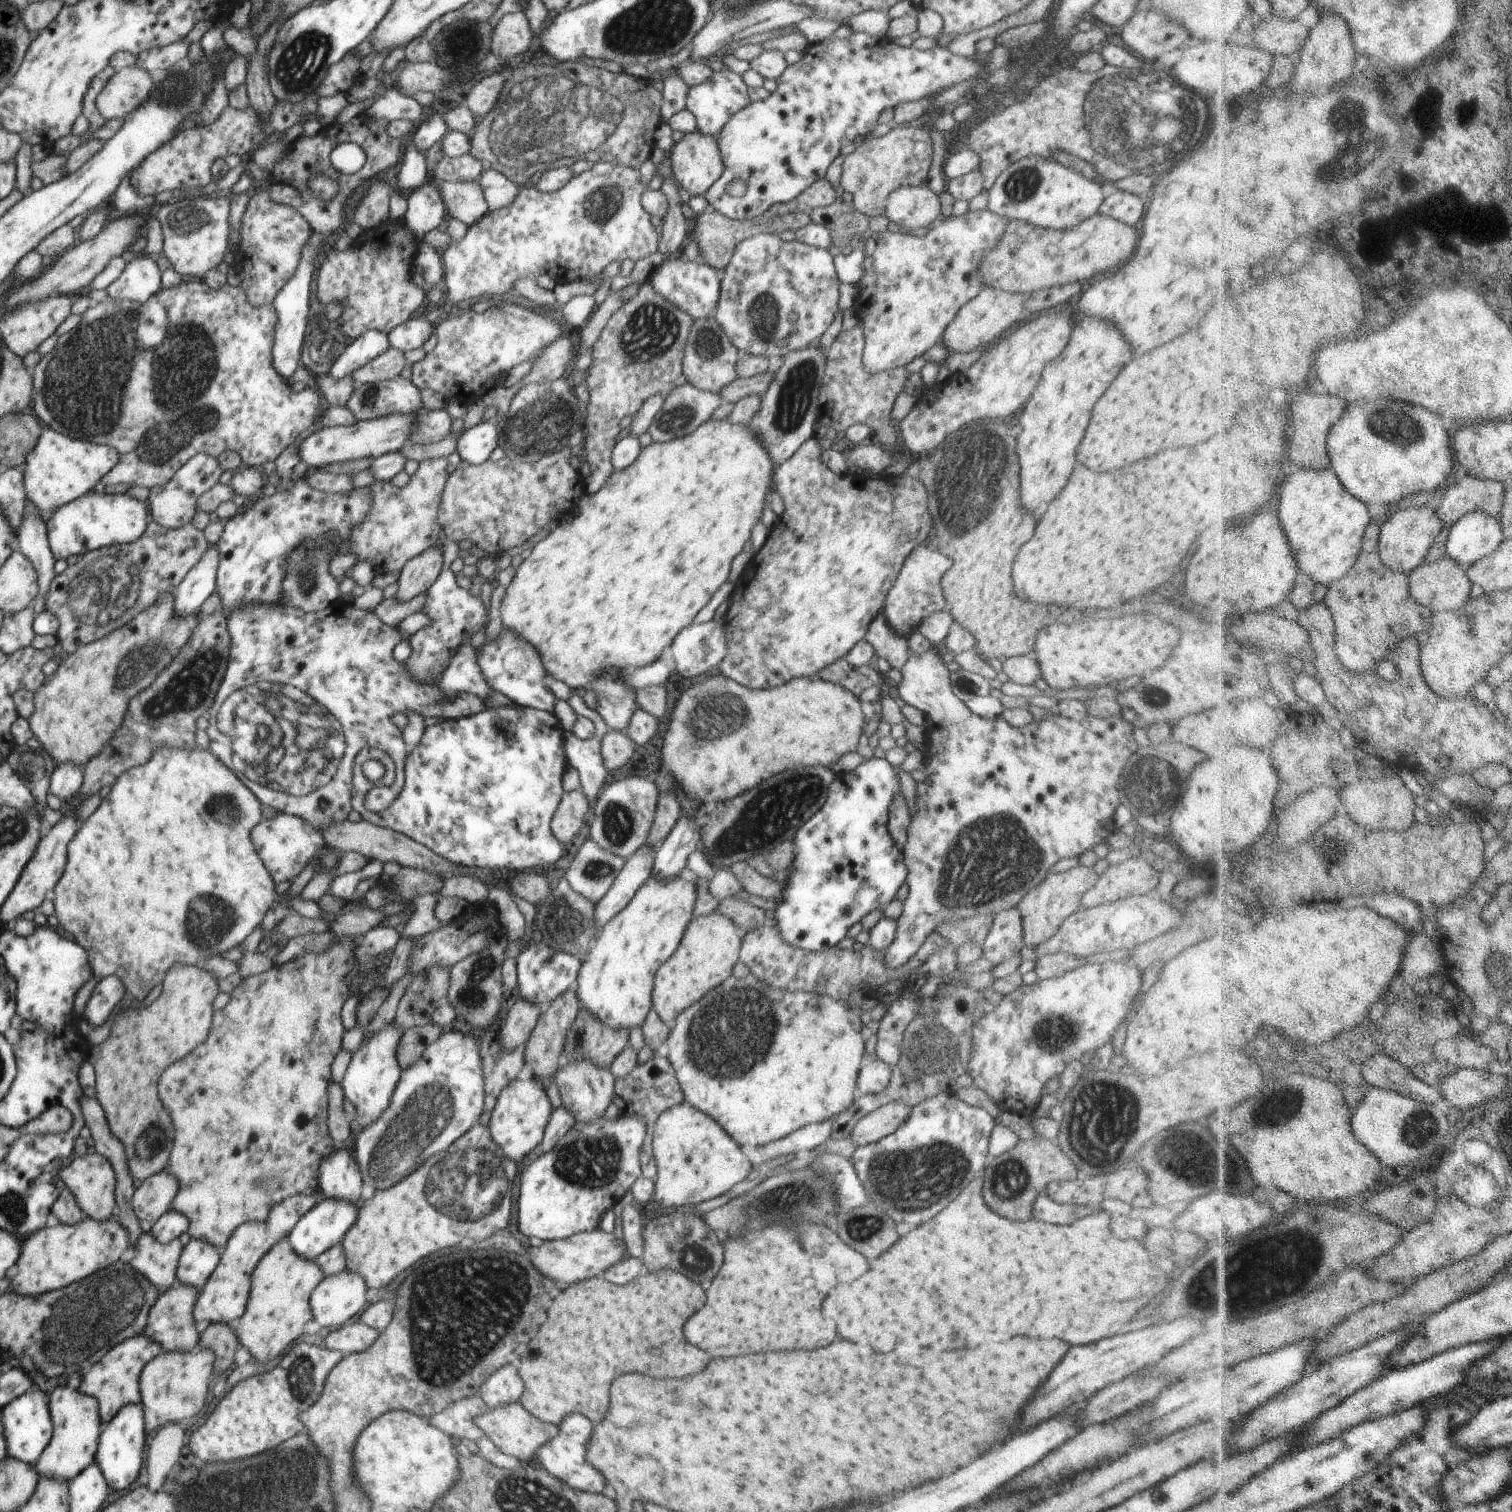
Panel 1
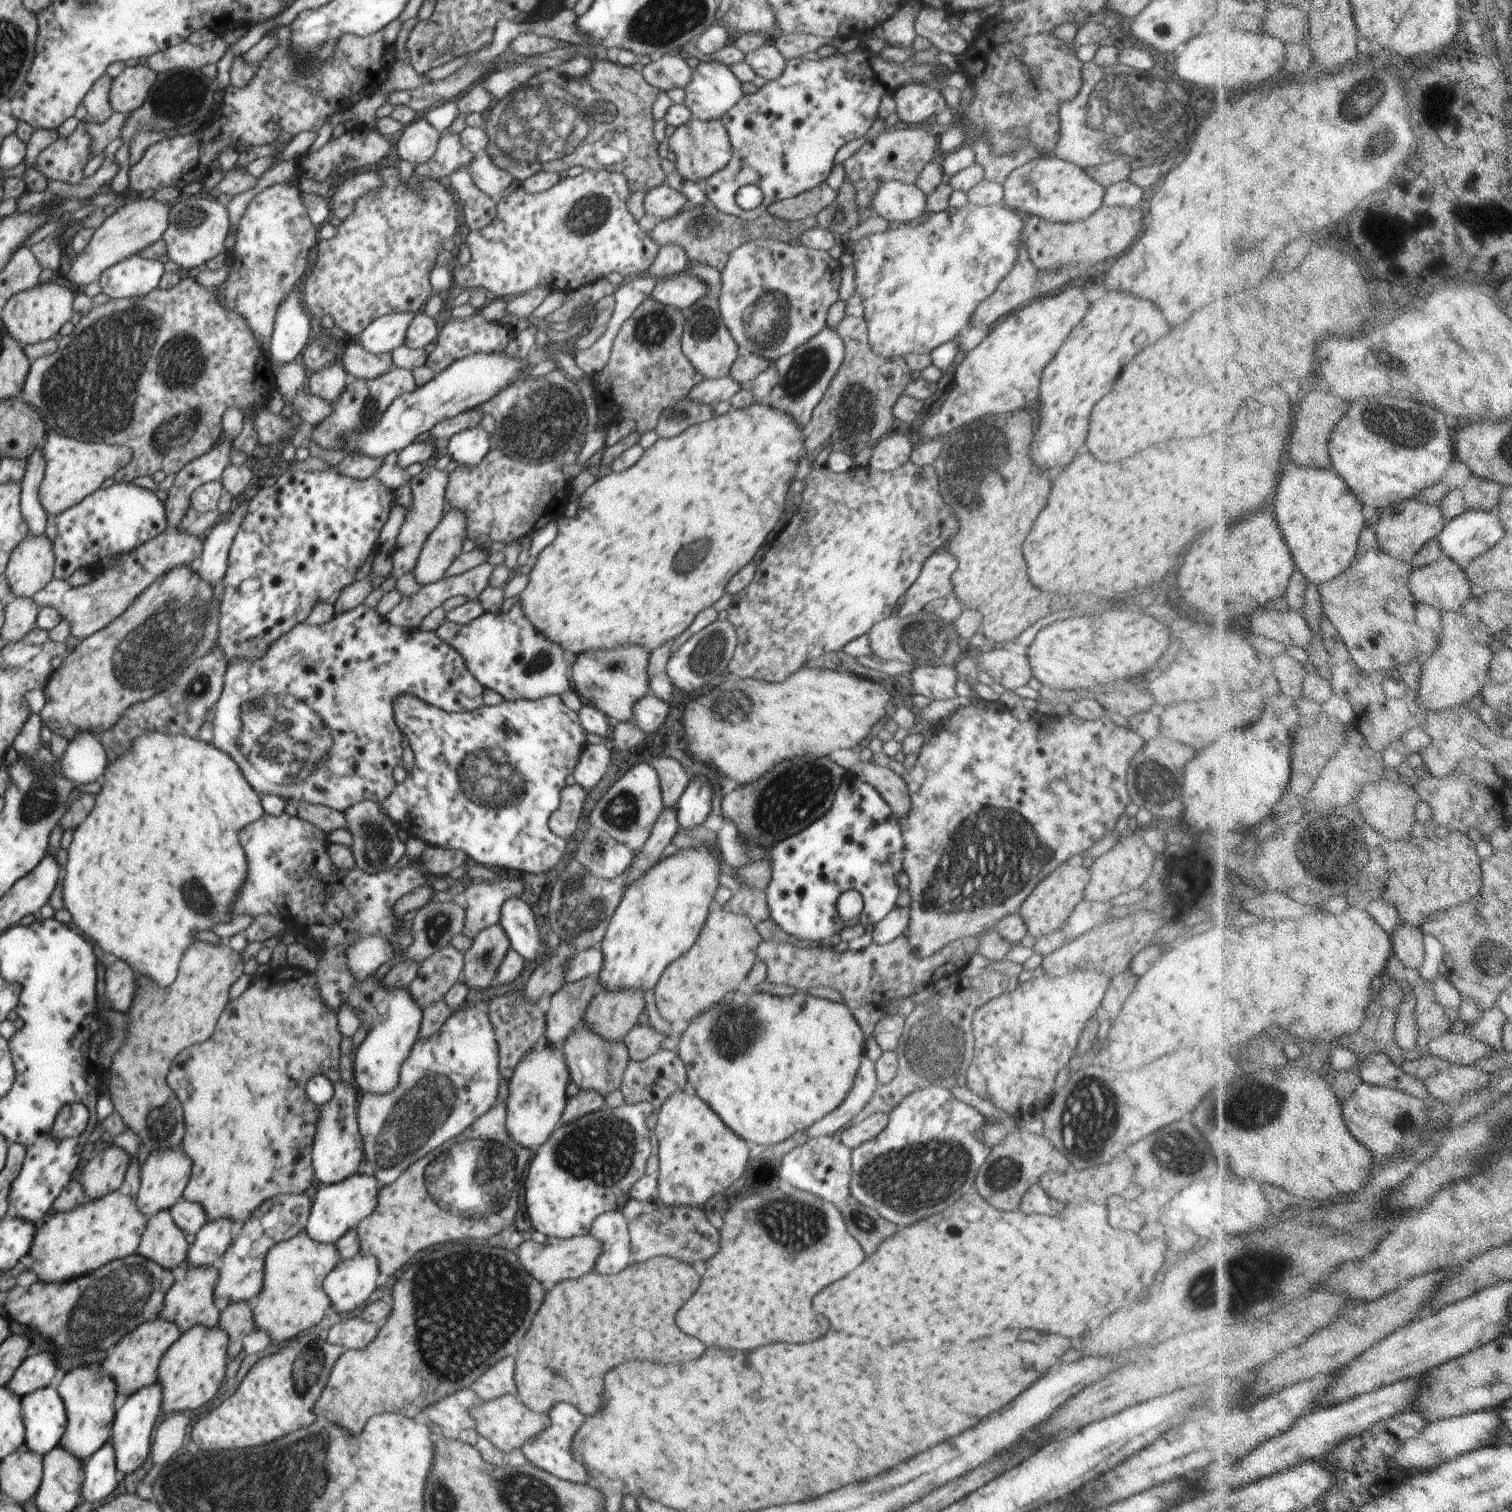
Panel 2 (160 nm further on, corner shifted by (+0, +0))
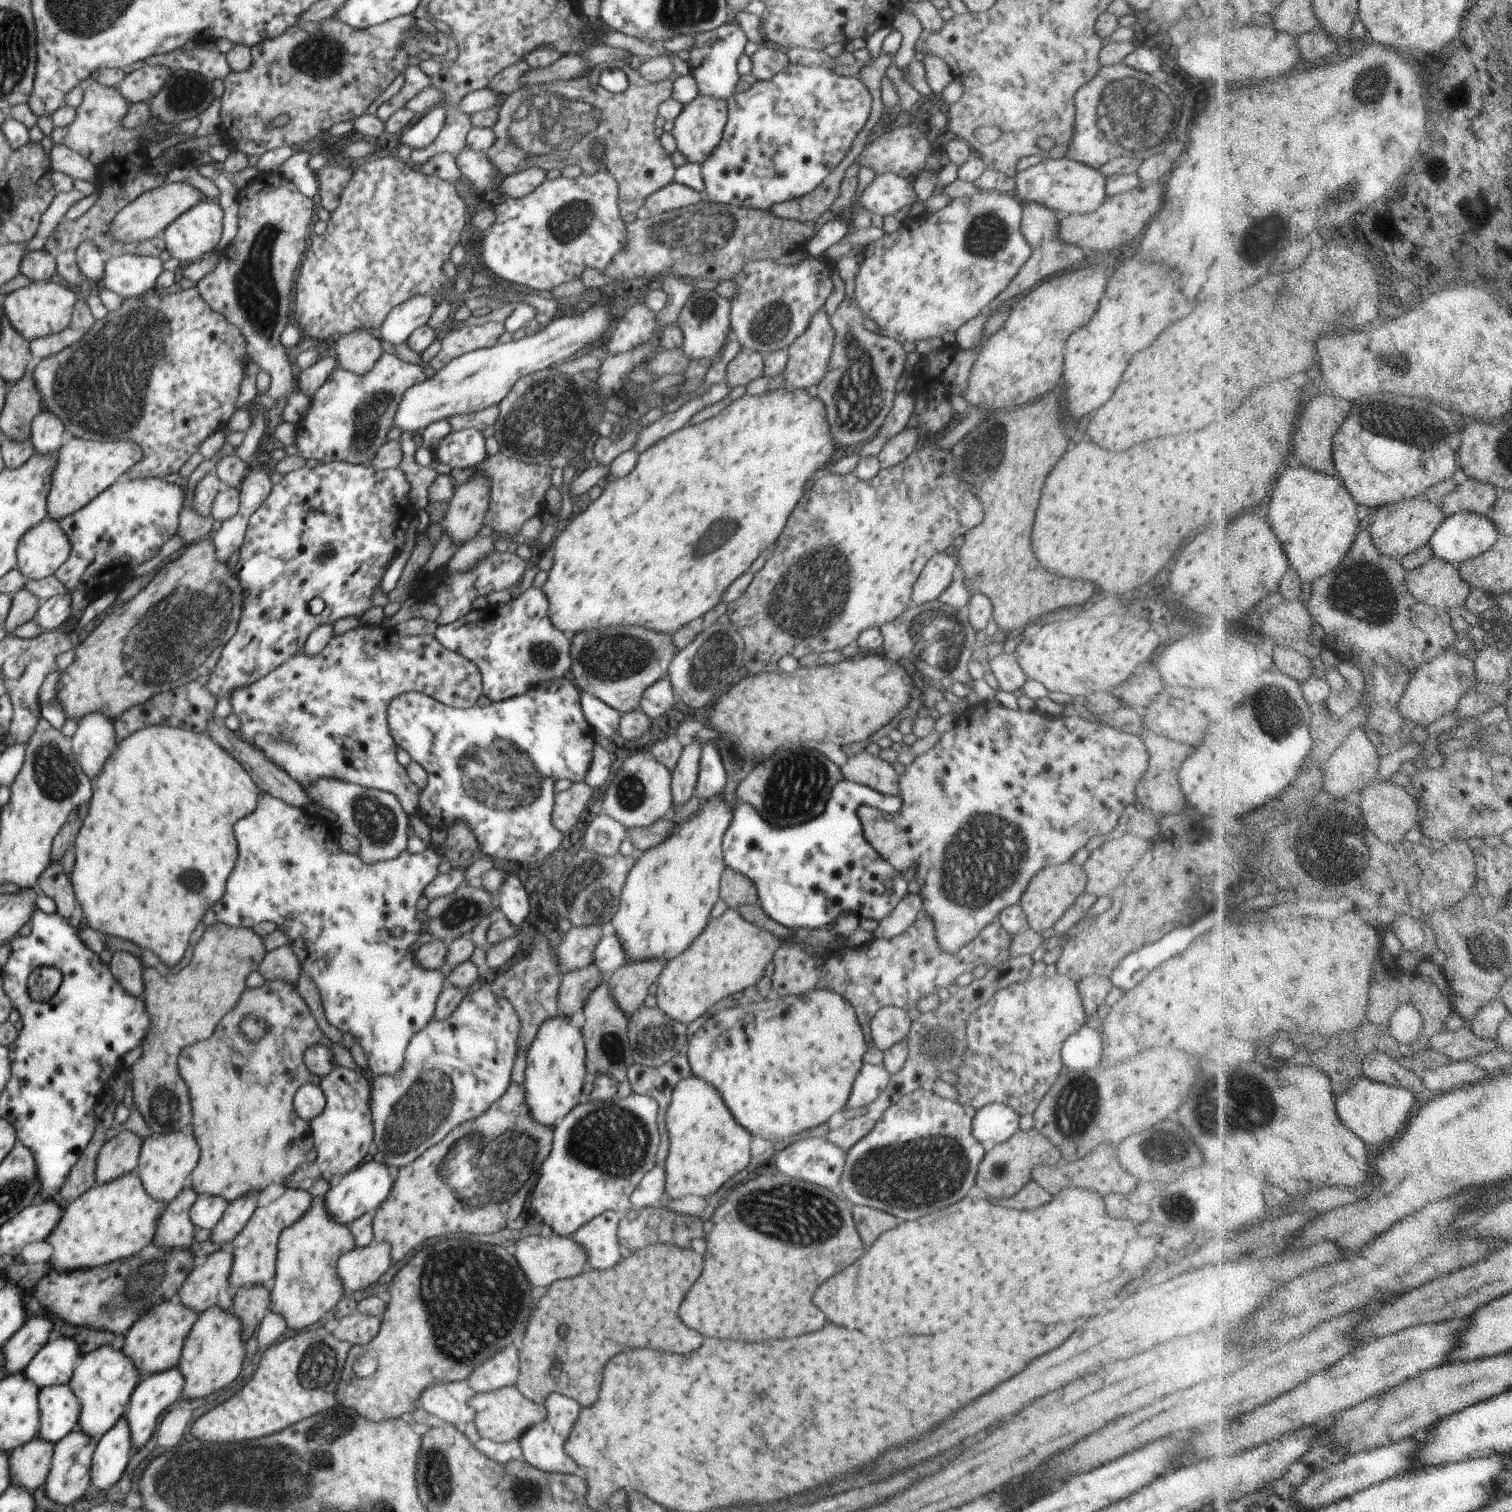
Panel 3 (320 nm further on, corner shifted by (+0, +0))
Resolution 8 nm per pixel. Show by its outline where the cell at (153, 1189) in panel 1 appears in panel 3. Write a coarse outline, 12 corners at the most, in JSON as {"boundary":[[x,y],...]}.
{"boundary":[[192,1132],[144,1139],[136,1173],[168,1204],[192,1187],[200,1152]]}

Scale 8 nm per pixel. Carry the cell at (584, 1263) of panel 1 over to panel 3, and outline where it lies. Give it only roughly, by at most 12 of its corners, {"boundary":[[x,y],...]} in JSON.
{"boundary":[[531,1235],[514,1244],[532,1286],[584,1270],[572,1238]]}

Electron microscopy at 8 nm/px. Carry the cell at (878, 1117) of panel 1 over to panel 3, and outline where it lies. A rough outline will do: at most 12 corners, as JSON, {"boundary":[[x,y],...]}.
{"boundary":[[874,1116],[846,1119],[825,1138],[844,1152],[874,1128]]}

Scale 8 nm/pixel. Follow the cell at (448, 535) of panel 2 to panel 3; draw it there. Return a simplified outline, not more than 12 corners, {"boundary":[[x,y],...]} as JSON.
{"boundary":[[491,480],[456,485],[442,526],[461,546],[478,533]]}

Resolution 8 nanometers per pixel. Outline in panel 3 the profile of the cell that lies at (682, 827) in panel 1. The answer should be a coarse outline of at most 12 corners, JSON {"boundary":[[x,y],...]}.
{"boundary":[[710,739],[701,750],[694,796],[722,793],[726,768]]}

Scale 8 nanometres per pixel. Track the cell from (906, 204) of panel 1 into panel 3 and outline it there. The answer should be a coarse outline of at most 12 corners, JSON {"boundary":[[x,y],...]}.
{"boundary":[[880,173],[864,187],[859,204],[887,216],[914,206],[912,180]]}

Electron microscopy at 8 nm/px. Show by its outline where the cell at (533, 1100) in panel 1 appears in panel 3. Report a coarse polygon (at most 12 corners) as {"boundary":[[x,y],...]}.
{"boundary":[[547,1018],[527,1053],[525,1101],[554,1127],[587,1072],[581,1028]]}

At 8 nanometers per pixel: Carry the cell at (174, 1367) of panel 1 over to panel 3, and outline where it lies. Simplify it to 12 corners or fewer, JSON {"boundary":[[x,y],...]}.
{"boundary":[[214,1305],[200,1314],[178,1364],[182,1398],[238,1378],[241,1318]]}

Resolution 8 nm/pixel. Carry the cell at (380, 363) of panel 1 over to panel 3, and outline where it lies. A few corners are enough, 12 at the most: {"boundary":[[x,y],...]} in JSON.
{"boundary":[[364,329],[340,335],[337,364],[366,374],[383,353]]}

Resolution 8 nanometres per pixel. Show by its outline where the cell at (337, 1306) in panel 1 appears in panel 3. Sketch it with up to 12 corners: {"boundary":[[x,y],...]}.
{"boundary":[[388,1241],[355,1246],[337,1262],[346,1293],[365,1289],[394,1262]]}

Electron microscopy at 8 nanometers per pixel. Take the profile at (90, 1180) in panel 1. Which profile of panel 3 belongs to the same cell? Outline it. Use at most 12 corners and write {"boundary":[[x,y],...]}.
{"boundary":[[122,1130],[95,1164],[97,1184],[135,1172],[144,1138]]}

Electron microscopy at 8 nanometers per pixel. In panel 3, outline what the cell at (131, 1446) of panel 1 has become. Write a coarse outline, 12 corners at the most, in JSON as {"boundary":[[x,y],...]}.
{"boundary":[[176,1366],[140,1380],[129,1400],[136,1451],[158,1415],[180,1400],[185,1378]]}

